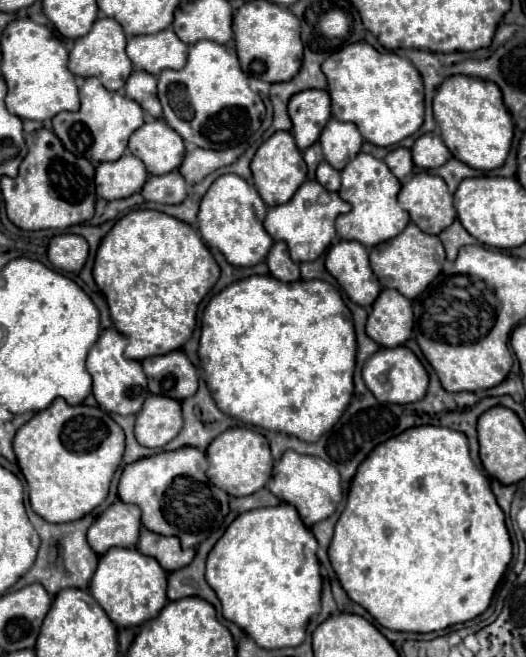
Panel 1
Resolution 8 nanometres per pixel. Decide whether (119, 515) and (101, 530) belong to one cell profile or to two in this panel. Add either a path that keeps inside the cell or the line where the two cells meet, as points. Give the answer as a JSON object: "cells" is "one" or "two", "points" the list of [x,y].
{"cells":"one","points":[[113,524]]}

